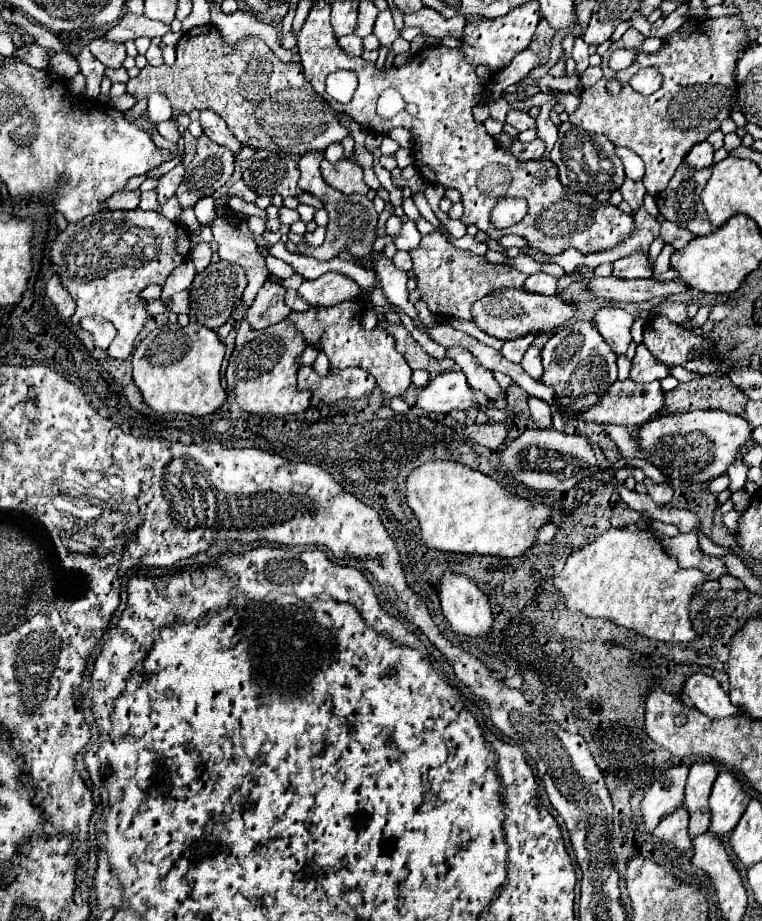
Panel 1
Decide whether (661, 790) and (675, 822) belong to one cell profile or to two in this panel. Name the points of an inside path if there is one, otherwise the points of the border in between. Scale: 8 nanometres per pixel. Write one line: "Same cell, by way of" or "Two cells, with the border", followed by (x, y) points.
Two cells, with the border (652, 833), (666, 815), (683, 806)

